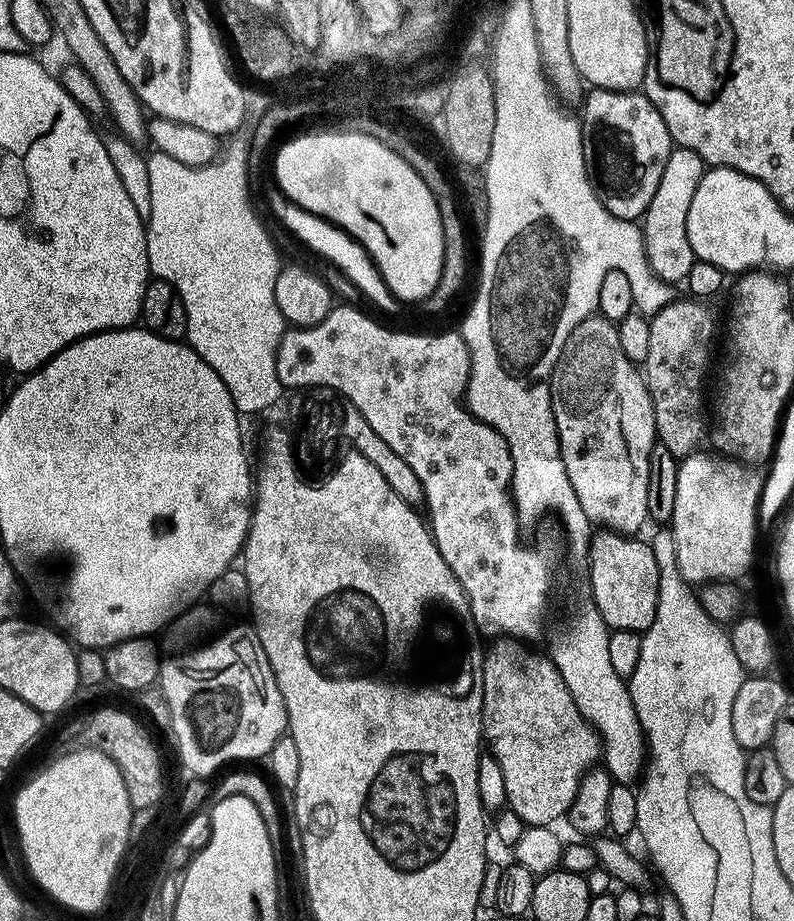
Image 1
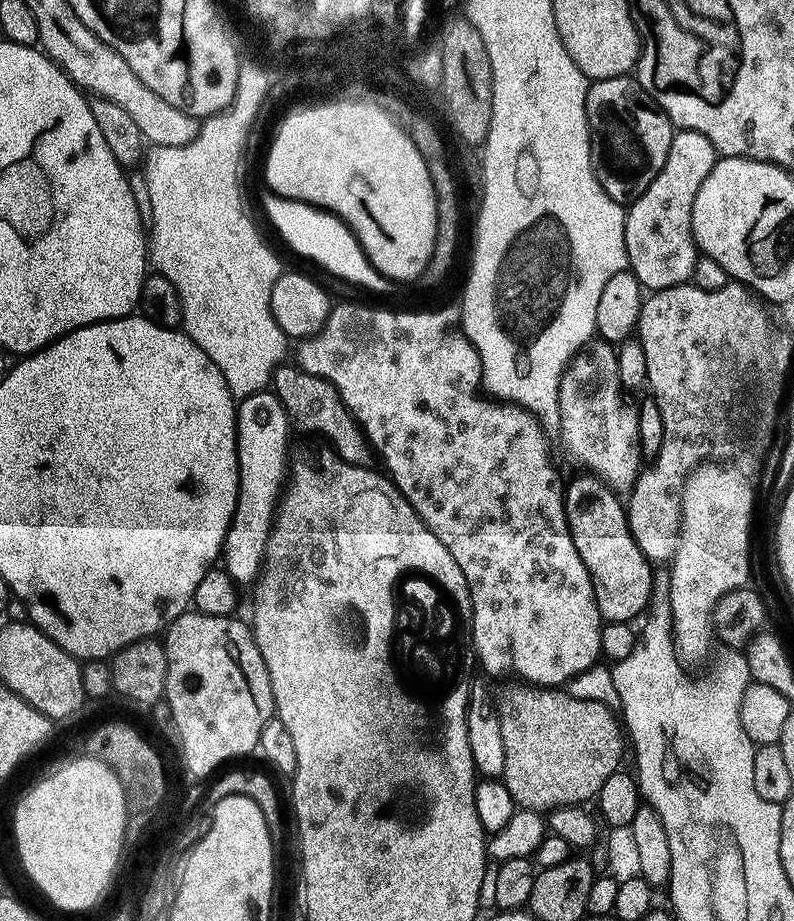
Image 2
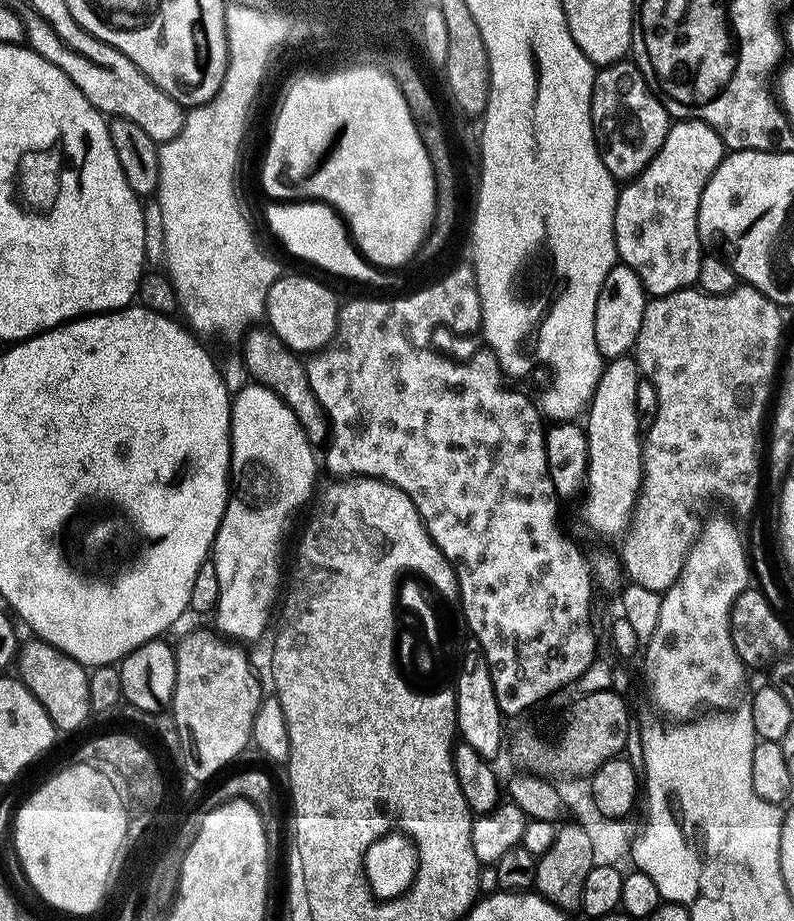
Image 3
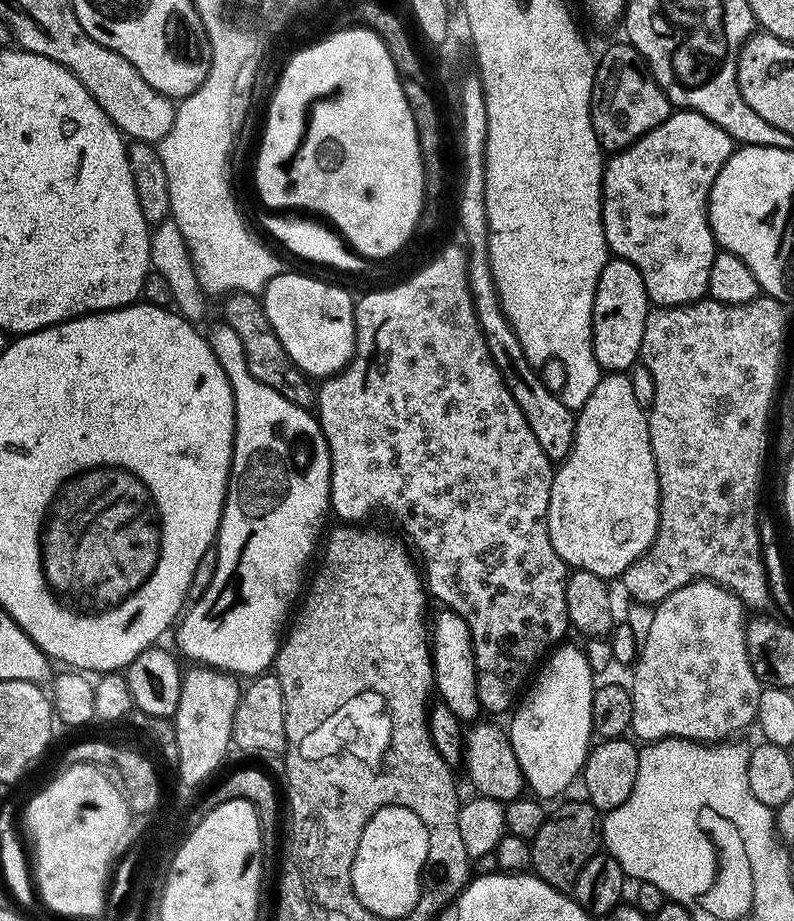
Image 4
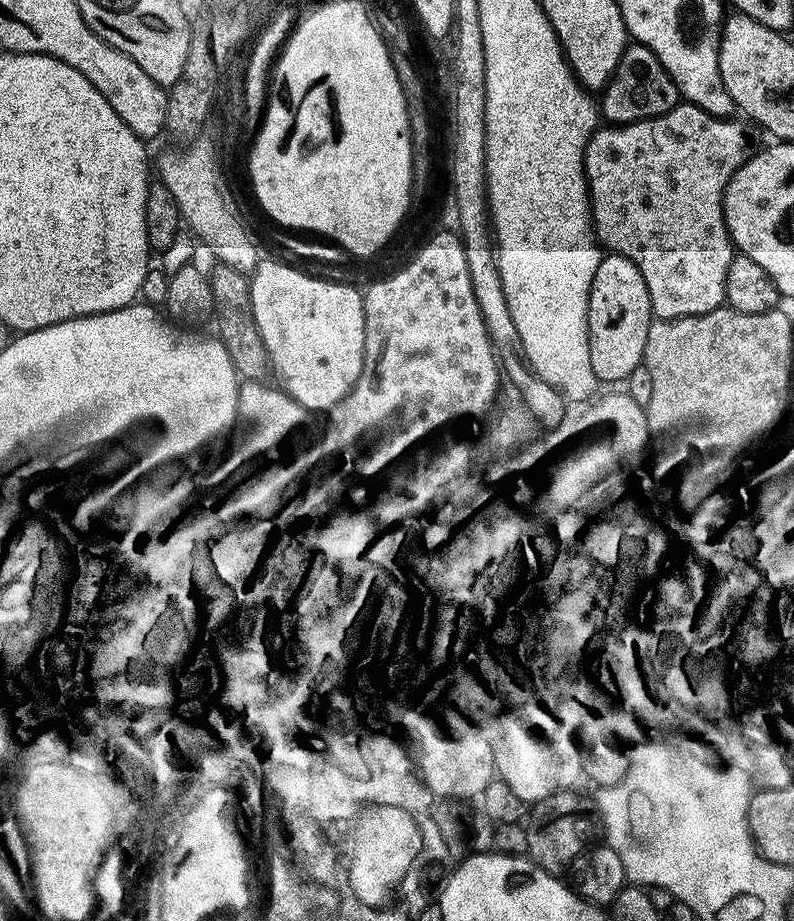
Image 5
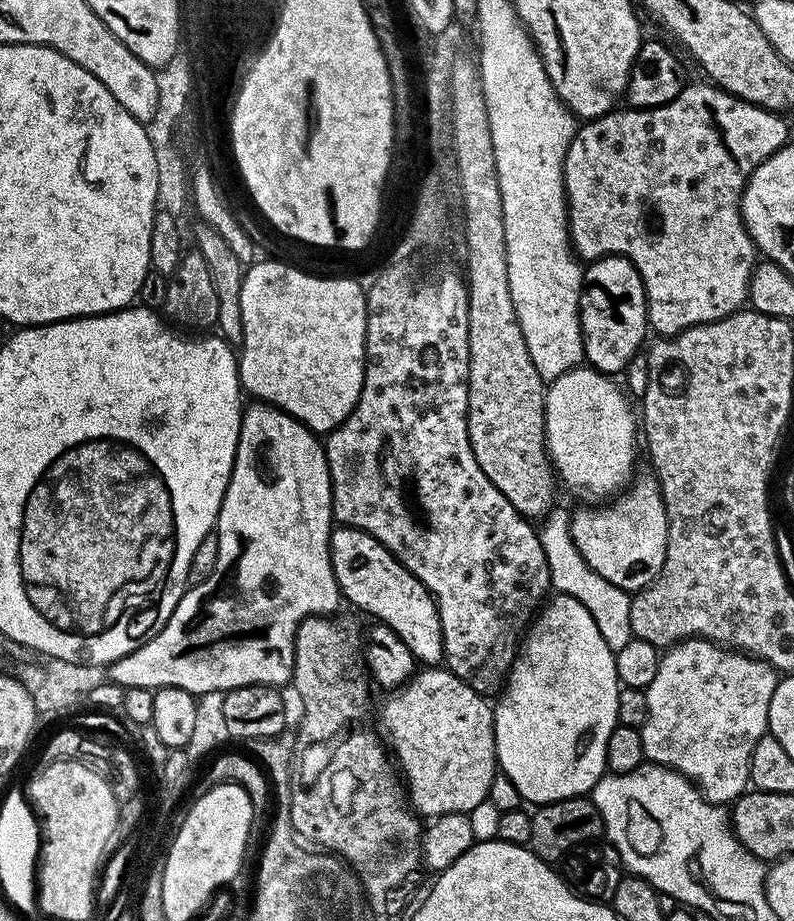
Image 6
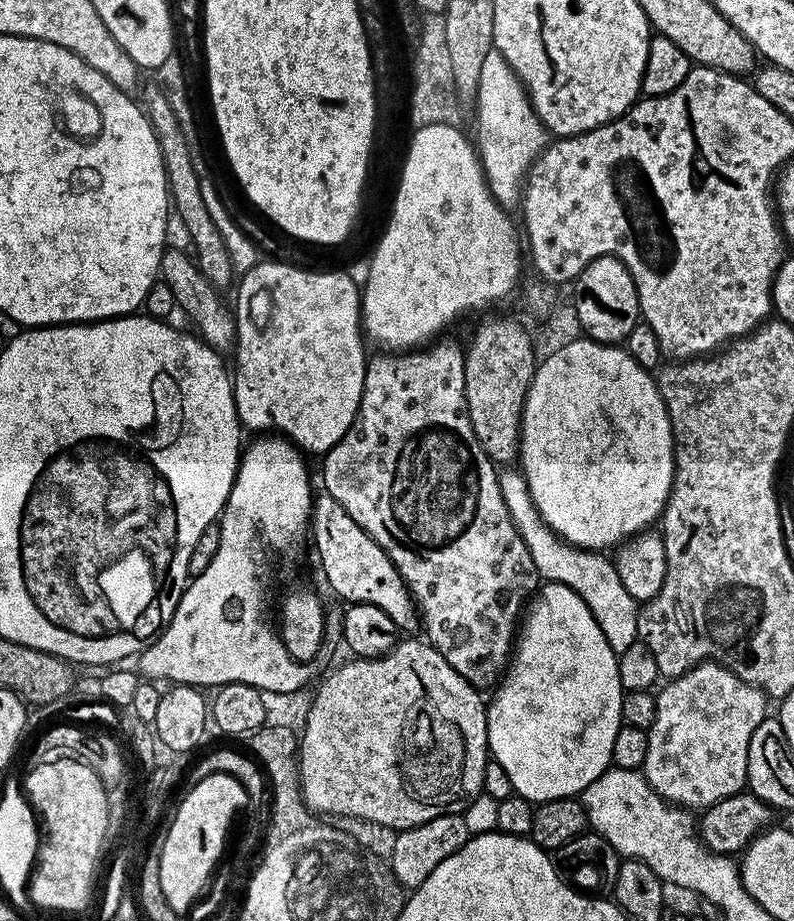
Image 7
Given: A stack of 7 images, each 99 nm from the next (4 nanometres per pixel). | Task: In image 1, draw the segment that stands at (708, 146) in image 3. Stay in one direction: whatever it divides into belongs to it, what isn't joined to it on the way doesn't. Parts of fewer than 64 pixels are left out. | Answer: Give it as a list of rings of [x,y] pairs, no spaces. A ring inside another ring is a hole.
[[[673,147],[666,170],[662,170],[662,182],[658,182],[658,190],[654,190],[654,198],[650,198],[650,206],[642,217],[644,249],[650,270],[657,278],[673,286],[679,285],[679,280],[680,283],[687,281],[690,266],[696,260],[690,238],[686,238],[686,214],[690,214],[694,190],[698,190],[698,182],[702,182],[705,171],[704,160],[698,158],[694,150]]]

